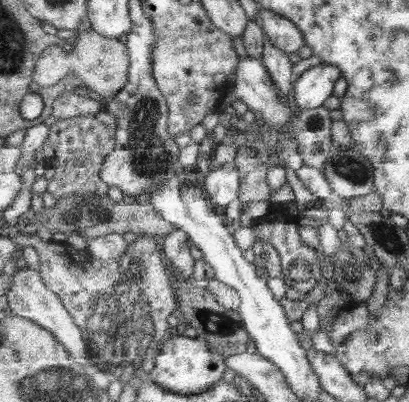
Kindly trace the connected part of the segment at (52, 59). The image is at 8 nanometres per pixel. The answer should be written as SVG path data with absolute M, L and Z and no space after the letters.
M80 28L75 38L76 43L70 52L65 52L60 45L52 45L42 53L34 69L34 82L42 87L53 86L71 72L80 77L88 89L111 100L123 90L129 80L131 59L127 44L122 43L119 38L106 37L92 28L87 31Z

